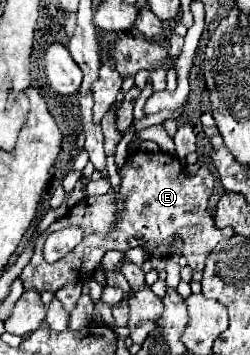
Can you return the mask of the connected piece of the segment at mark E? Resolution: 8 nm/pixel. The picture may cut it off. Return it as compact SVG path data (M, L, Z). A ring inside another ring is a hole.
M137 151L131 156L131 162L119 170L121 184L119 192L109 192L103 196L87 196L69 212L59 218L55 224L51 224L45 232L39 234L35 242L35 254L23 270L23 286L25 290L35 288L39 292L49 290L57 292L59 288L71 284L71 282L83 282L89 276L93 276L91 266L99 266L107 250L121 250L125 252L127 248L143 246L151 256L167 256L169 254L169 244L175 234L179 234L185 240L183 246L183 256L189 260L189 266L193 270L203 272L205 258L213 252L213 248L221 240L229 240L234 235L232 228L219 230L215 226L213 216L207 210L207 200L213 192L213 176L207 166L201 166L195 176L187 176L183 170L181 162L177 156L165 154L165 152L145 152ZM119 200L125 200L123 212L117 212ZM67 226L79 226L85 230L83 242L74 248L67 256L61 260L47 264L43 260L43 242L45 238L57 230L57 228L67 228Z

